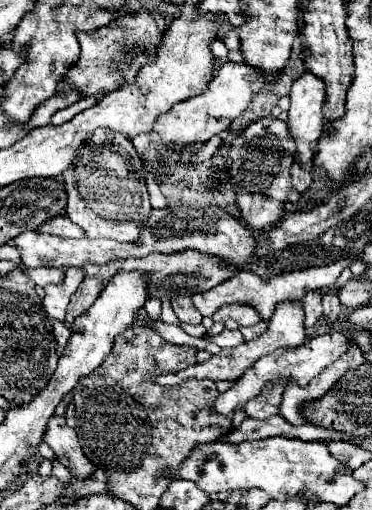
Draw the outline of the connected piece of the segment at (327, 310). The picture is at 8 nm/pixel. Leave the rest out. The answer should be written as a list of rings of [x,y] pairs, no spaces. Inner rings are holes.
[[[325,293],[325,295],[323,295],[323,315],[325,315],[329,327],[337,321],[339,313],[341,313],[341,303],[339,303],[339,299],[337,299],[337,293],[333,293],[333,295]]]

